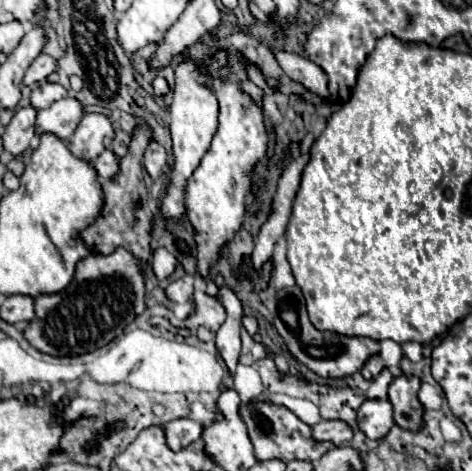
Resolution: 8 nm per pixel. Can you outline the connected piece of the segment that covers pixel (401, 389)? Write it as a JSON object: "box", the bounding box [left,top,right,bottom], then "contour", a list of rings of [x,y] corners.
{"box":[389,376,423,430],"contour":[[[397,376],[389,384],[389,402],[393,404],[393,418],[401,428],[417,430],[421,426],[423,406],[417,398],[421,380],[417,376]]]}

